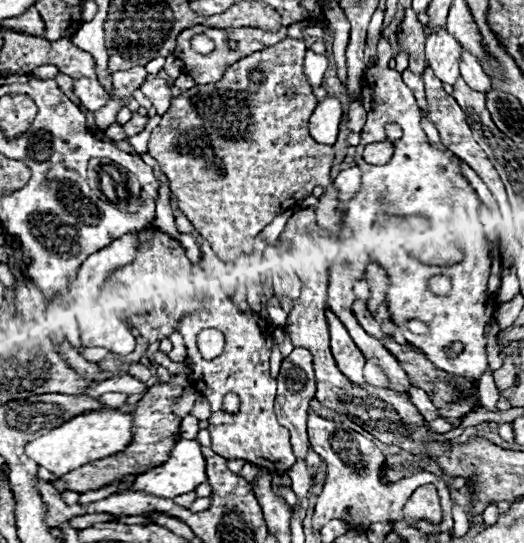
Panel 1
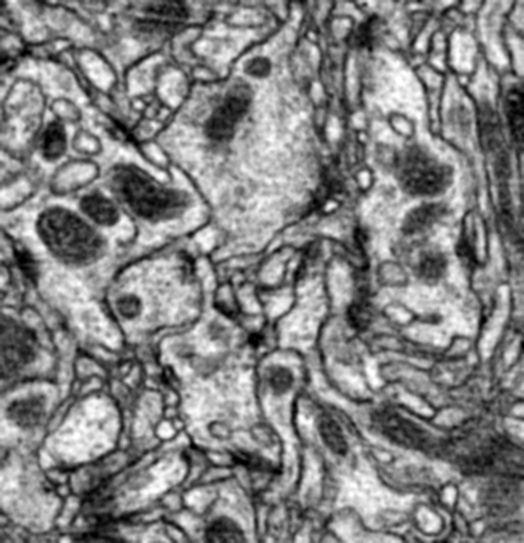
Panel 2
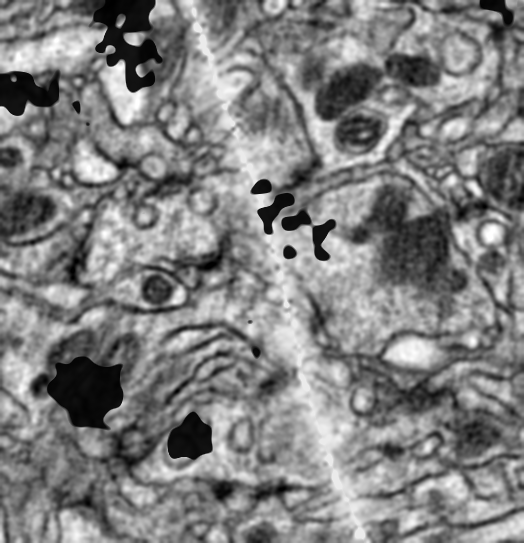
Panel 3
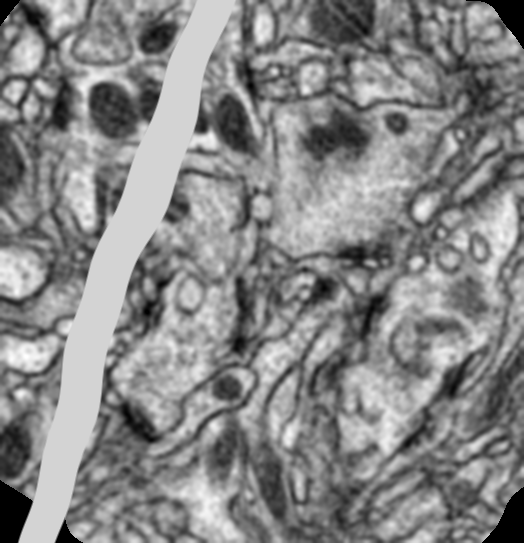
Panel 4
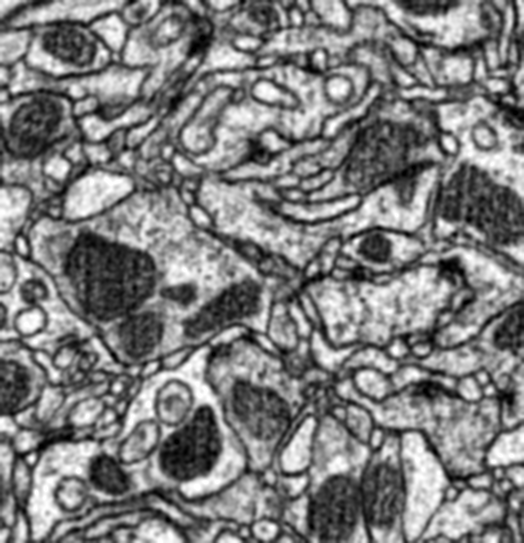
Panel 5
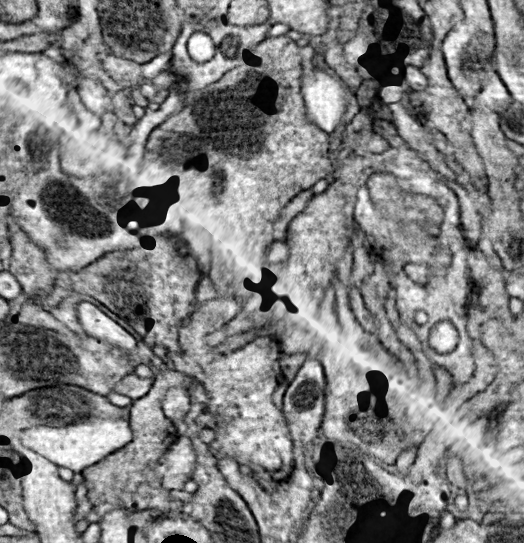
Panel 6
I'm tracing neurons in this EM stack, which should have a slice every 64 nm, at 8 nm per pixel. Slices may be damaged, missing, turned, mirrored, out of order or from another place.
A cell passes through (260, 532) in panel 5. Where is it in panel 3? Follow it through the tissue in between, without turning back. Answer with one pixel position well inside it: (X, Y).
(273, 5)

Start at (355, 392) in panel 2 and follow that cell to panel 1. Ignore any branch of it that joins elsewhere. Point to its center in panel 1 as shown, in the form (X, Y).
(348, 356)

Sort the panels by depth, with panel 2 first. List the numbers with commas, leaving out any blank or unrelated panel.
2, 4, 1, 3, 6, 5

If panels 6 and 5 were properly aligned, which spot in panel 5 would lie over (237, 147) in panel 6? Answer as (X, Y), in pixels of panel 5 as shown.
(139, 280)

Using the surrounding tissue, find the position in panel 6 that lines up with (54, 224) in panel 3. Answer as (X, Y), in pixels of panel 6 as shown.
(238, 499)

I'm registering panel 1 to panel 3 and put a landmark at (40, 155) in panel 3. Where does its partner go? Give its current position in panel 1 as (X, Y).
(175, 524)

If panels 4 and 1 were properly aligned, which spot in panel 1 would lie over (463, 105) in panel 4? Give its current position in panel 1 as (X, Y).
(302, 20)

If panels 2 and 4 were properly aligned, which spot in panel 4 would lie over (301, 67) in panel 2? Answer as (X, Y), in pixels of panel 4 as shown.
(433, 149)

